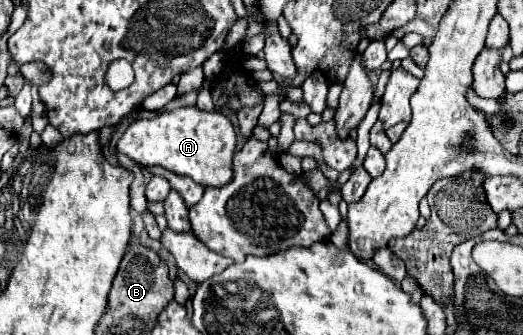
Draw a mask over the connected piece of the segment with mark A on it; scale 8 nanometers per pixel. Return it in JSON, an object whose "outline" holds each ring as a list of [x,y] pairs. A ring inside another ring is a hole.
{"outline":[[[198,106],[176,108],[152,120],[134,120],[118,140],[118,152],[130,156],[142,166],[164,166],[176,174],[194,178],[202,186],[224,186],[232,180],[232,156],[236,134],[232,122],[220,112],[204,112]]]}

